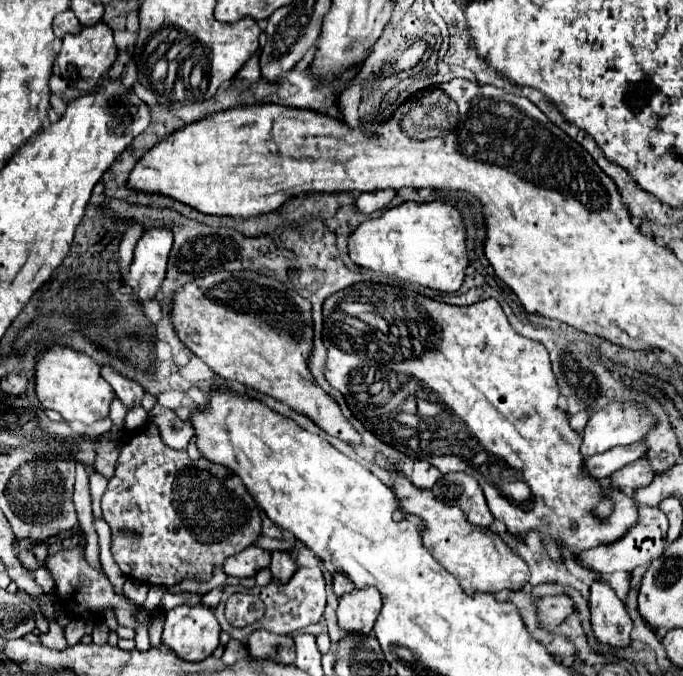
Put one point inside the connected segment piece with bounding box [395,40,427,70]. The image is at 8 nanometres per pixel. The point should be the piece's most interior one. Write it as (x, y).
(412, 55)

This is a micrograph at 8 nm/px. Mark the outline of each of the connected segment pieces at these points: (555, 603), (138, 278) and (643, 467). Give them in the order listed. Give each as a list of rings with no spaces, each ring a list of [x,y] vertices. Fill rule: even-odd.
[[[543,596],[535,600],[539,622],[547,630],[555,630],[567,616],[575,612],[573,600],[569,596]]]
[[[169,226],[149,228],[139,238],[129,274],[123,278],[125,284],[137,292],[139,300],[151,300],[161,288],[167,272],[171,244],[173,236]]]
[[[639,458],[631,464],[627,464],[625,468],[621,468],[621,472],[615,472],[615,476],[609,476],[611,484],[619,490],[635,490],[635,488],[641,488],[641,486],[647,486],[651,480],[653,480],[655,472],[651,470],[649,462],[645,458]]]

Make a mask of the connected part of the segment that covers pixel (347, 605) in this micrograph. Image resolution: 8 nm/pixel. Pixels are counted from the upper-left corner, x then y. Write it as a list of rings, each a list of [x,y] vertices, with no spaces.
[[[355,588],[339,598],[337,620],[345,632],[369,634],[381,610],[381,596],[377,588]]]

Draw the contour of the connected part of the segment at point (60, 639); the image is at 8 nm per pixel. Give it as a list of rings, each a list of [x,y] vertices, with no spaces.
[[[51,622],[51,624],[49,624],[49,632],[47,632],[47,634],[41,634],[39,638],[41,638],[41,644],[47,646],[47,648],[57,648],[57,650],[67,648],[63,630],[61,630],[55,622]]]

